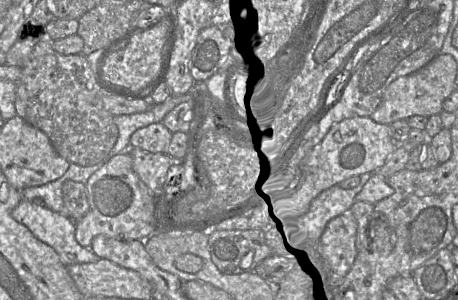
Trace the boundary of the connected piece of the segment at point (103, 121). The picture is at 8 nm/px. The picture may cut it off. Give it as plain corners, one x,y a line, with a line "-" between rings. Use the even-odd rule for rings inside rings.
45,37
36,43
21,69
20,79
16,82
17,115
42,130
57,153
69,163
91,166
103,160
118,139
118,128
114,122
114,116
102,106
102,97
107,92
96,83
87,57
82,53
62,55
52,47
52,41

